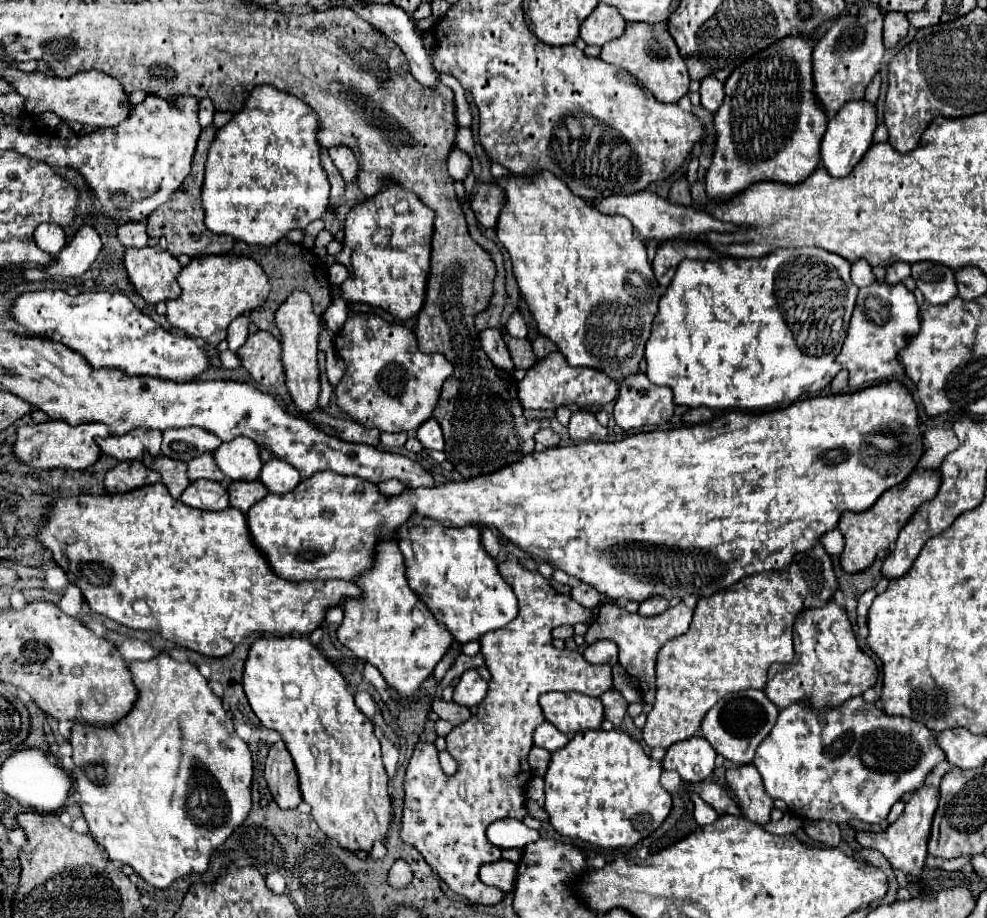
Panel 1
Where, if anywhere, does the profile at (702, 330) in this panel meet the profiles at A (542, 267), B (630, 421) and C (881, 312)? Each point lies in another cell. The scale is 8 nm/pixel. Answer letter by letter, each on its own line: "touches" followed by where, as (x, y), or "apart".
A: touches (651, 324)
B: touches (661, 385)
C: touches (846, 331)

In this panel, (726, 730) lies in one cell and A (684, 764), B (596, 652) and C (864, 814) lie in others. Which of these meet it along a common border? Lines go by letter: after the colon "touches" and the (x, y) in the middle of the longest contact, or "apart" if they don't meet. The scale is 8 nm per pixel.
A: touches (709, 743)
B: apart
C: touches (765, 736)

